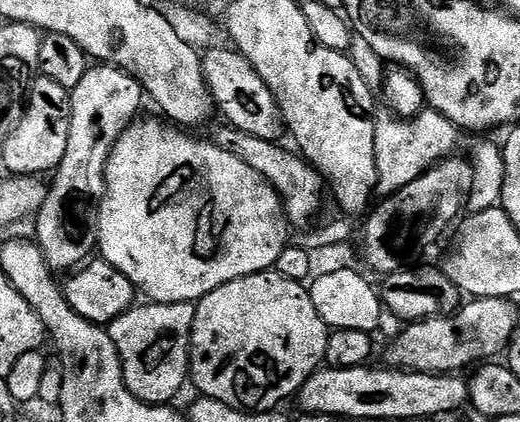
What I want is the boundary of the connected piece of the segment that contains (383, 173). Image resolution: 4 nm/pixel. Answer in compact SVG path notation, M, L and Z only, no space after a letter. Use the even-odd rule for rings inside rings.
M424 109L417 115L400 117L394 113L380 114L375 119L375 168L377 169L377 185L375 195L386 197L395 195L409 181L417 181L430 167L435 167L440 161L456 154L455 146L459 143L460 128L456 127L453 121L446 119L440 111Z

